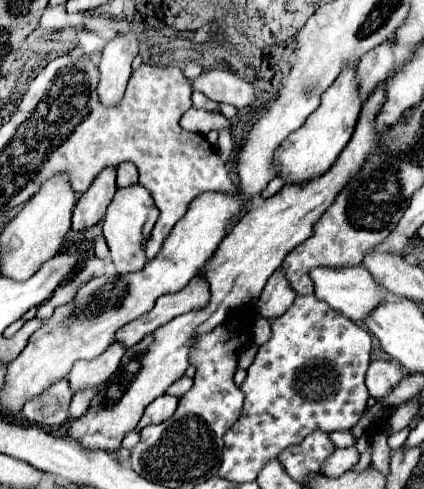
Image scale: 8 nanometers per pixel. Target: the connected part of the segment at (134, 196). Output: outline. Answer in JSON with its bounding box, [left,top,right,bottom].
[104,185,158,275]

